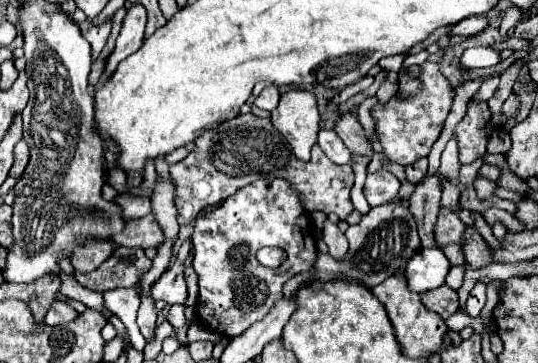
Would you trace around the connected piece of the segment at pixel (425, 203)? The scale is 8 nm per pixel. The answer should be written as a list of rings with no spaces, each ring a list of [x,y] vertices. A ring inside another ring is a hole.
[[[437,171],[437,173],[425,177],[419,185],[415,185],[413,195],[409,197],[409,211],[417,223],[421,247],[435,247],[431,229],[435,227],[435,221],[437,221],[443,181],[449,181],[449,177],[445,177]]]

